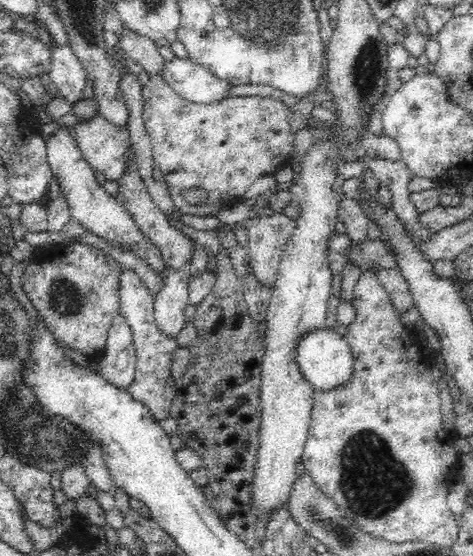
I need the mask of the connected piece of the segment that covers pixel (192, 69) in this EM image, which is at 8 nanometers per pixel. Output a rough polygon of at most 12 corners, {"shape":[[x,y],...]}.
{"shape":[[174,57],[160,71],[188,101],[230,97],[235,86],[191,59]]}

